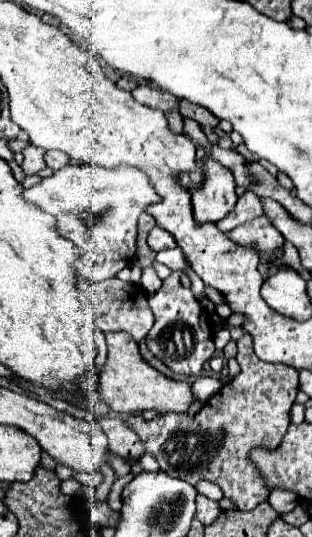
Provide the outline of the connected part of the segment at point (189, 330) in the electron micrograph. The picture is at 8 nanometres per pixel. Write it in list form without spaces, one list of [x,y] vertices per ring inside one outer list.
[[[173,270],[171,276],[163,280],[161,290],[149,298],[149,306],[155,314],[155,324],[149,330],[145,342],[151,354],[161,362],[165,362],[173,372],[199,376],[203,370],[203,364],[209,362],[215,352],[213,330],[211,330],[211,324],[201,324],[205,322],[205,312],[201,304],[195,300],[195,296],[191,294],[191,290],[181,284],[183,274],[185,270]]]

